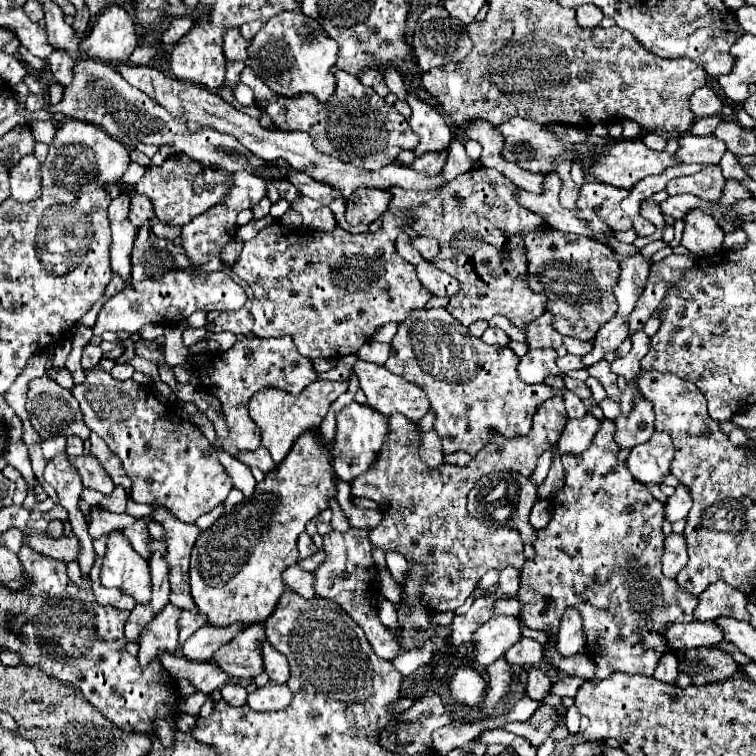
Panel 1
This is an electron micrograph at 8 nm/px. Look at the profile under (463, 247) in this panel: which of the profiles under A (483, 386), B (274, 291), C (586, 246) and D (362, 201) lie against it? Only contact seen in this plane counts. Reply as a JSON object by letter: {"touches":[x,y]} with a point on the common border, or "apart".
{"A":{"touches":[455,318]},"B":{"touches":[402,211]},"C":{"touches":[527,264]},"D":{"touches":[391,199]}}

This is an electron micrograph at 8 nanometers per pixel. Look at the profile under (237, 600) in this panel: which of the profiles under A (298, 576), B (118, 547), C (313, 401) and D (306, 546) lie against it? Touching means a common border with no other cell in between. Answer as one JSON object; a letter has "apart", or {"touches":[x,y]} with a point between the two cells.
{"A":{"touches":[283,572]},"B":"apart","C":{"touches":[295,442]},"D":{"touches":[296,544]}}

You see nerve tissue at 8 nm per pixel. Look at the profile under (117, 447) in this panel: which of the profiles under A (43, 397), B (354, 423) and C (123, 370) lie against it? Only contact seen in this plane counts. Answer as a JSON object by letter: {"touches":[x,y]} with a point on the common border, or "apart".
{"A":{"touches":[80,411]},"B":"apart","C":{"touches":[119,379]}}

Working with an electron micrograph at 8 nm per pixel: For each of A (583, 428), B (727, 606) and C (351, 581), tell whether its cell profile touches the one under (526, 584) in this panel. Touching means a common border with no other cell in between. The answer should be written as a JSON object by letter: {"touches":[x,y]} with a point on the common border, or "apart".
{"A":{"touches":[587,446]},"B":{"touches":[695,607]},"C":"apart"}

